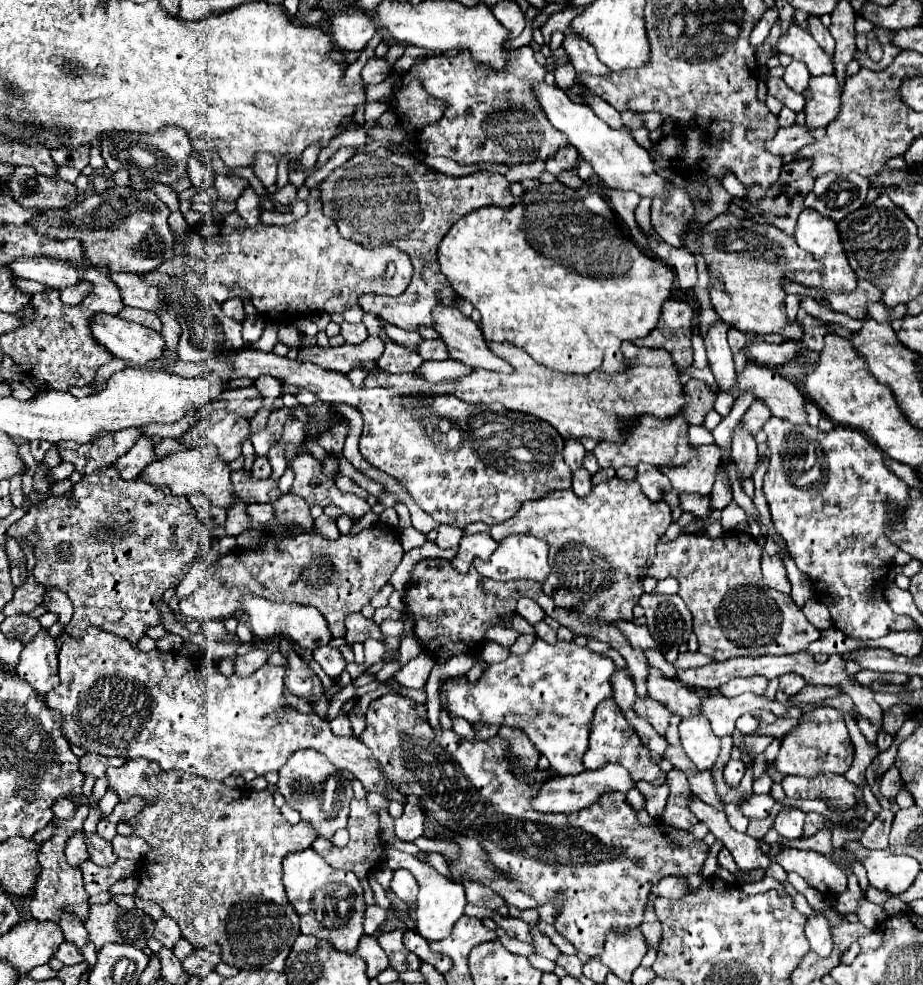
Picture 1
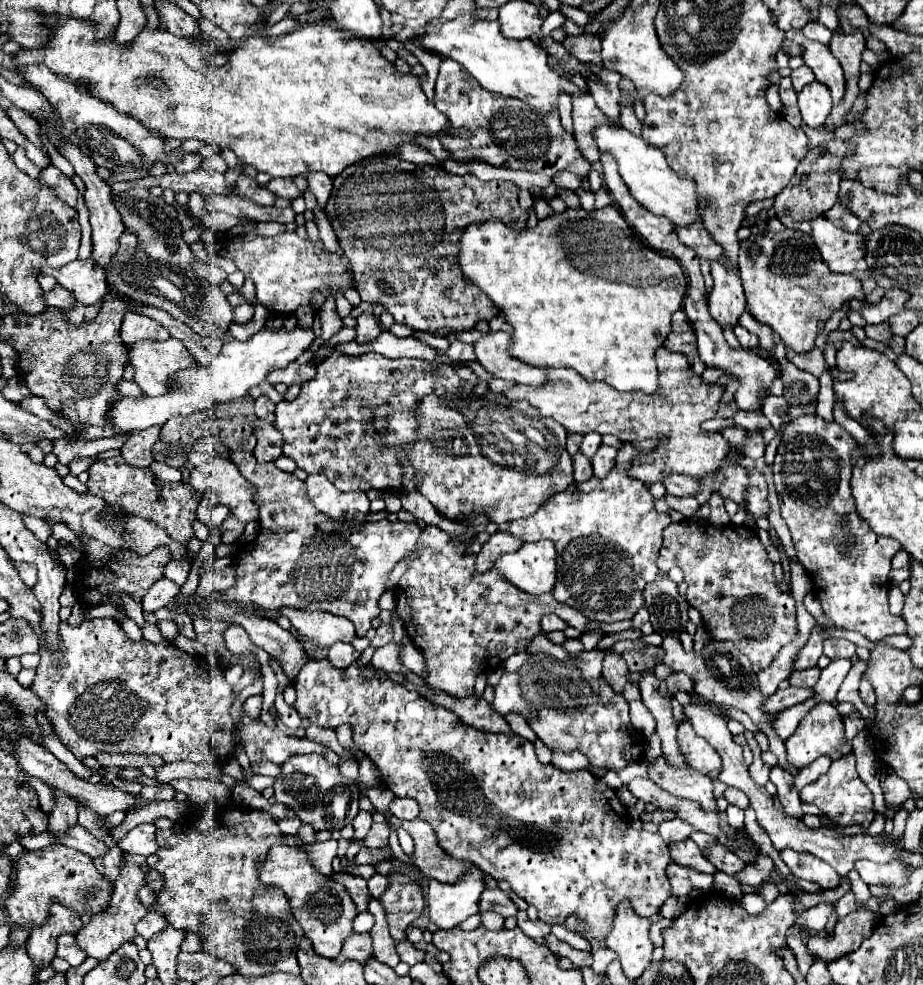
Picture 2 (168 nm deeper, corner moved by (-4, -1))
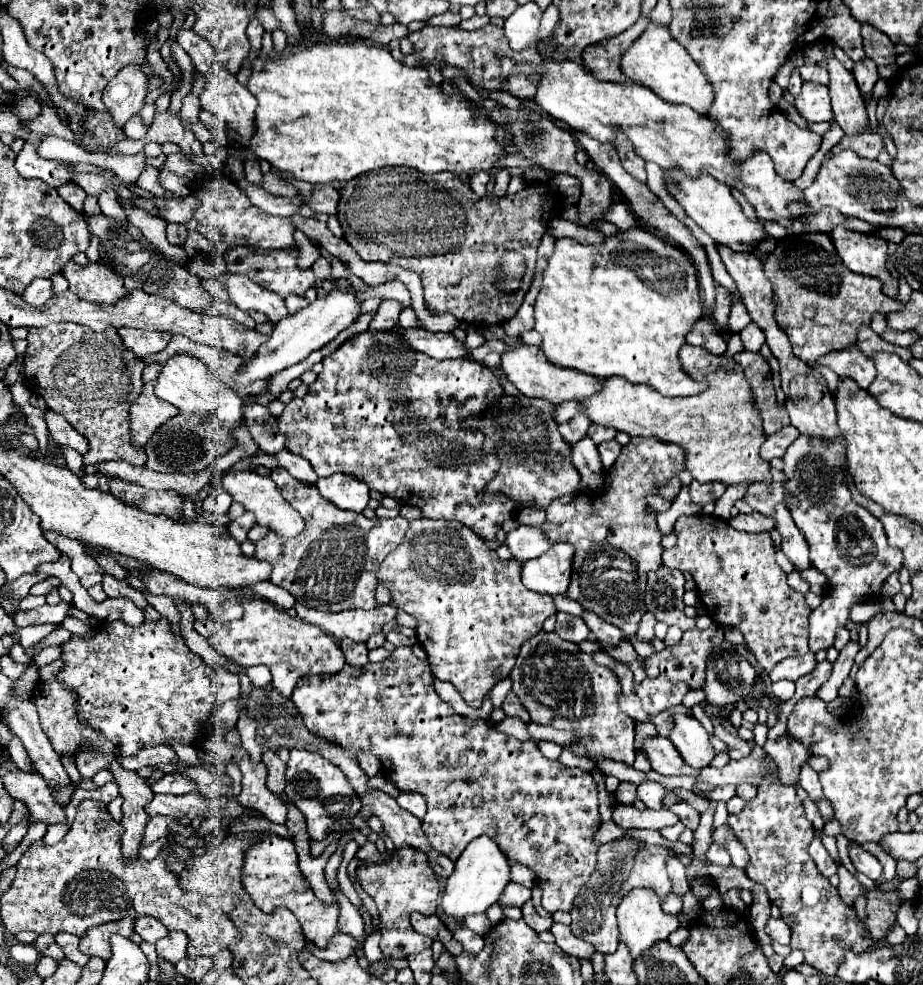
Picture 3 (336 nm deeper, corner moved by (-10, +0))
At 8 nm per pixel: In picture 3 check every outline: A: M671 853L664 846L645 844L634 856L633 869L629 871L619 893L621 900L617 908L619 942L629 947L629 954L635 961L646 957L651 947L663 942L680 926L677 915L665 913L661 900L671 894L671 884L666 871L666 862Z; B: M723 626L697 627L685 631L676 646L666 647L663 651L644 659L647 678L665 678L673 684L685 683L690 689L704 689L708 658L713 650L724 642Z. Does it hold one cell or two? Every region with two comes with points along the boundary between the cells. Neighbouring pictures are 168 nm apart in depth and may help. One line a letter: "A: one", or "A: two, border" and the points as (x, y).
A: two, border (621, 897), (634, 887), (648, 887), (661, 899)
B: one

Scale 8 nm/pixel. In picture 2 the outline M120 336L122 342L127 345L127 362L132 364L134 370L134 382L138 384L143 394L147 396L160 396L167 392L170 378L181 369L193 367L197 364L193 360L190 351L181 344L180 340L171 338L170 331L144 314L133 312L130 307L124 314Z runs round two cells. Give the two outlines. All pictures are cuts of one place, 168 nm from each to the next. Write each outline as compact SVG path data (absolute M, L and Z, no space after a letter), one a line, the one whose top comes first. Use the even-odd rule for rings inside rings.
M130 307L124 314L120 336L124 345L131 346L139 340L159 340L164 341L170 338L170 331L159 324L157 320L153 320L144 314L133 312Z
M168 338L159 340L139 340L139 342L127 346L127 362L132 364L134 370L134 382L138 384L143 394L147 396L160 396L167 392L170 378L181 369L193 367L197 364L193 360L190 351L181 344L180 340Z

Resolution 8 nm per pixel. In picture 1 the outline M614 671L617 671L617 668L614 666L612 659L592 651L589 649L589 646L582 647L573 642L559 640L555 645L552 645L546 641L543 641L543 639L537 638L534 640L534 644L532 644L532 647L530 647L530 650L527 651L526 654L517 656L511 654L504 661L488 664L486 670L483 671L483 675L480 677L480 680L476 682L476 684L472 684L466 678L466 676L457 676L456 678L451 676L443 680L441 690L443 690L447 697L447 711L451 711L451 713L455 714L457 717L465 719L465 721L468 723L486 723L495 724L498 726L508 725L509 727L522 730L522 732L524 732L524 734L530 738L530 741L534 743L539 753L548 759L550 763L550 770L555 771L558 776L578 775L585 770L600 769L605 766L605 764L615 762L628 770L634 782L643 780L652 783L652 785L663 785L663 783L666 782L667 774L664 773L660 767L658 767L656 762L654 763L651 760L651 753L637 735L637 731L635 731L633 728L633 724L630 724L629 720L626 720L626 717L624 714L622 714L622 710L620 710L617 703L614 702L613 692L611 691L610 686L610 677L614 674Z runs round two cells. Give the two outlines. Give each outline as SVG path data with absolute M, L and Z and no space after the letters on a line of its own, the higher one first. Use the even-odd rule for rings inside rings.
M537 638L534 640L534 644L530 647L530 650L523 655L510 655L504 661L499 663L488 664L486 670L483 671L483 675L480 677L480 680L476 684L472 684L466 676L457 676L456 678L448 677L443 680L441 685L441 690L445 693L447 697L447 711L455 714L457 717L465 719L468 723L486 723L486 724L495 724L498 726L508 725L509 727L518 728L522 730L527 737L530 738L530 741L534 743L541 755L544 755L550 763L550 770L555 771L558 776L568 776L568 775L578 775L585 771L583 764L584 752L586 752L588 747L588 737L590 724L593 720L593 715L596 710L596 706L604 701L605 699L613 698L613 692L611 691L610 686L610 677L614 674L614 671L617 671L616 666L612 662L610 657L605 655L600 655L595 651L589 649L589 646L582 647L573 642L566 641L557 641L555 645L543 641L543 639Z
M614 699L601 701L596 706L590 724L588 747L583 756L585 770L600 769L605 764L615 762L628 770L634 782L643 780L652 783L652 785L663 785L666 782L667 774L658 767L656 762L651 760L650 755L650 751L642 743L637 731L633 728L633 724L626 720Z

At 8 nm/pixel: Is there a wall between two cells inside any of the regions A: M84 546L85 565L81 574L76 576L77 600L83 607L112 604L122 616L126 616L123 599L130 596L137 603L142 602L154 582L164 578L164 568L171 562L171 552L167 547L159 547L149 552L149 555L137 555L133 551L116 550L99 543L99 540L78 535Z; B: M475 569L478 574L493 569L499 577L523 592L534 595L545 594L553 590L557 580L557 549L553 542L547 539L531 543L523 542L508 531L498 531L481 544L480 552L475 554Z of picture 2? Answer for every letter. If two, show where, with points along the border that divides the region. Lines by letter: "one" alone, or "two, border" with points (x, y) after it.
A: one
B: two, border (523, 542), (515, 551), (500, 555), (493, 562), (493, 568)

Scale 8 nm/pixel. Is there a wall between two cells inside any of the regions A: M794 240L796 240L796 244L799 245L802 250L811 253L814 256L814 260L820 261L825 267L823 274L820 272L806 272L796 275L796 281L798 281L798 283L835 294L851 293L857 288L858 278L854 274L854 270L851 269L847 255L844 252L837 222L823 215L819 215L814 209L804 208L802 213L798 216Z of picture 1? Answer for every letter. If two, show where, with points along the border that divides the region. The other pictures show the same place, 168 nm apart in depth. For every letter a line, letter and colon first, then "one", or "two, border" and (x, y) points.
A: one

